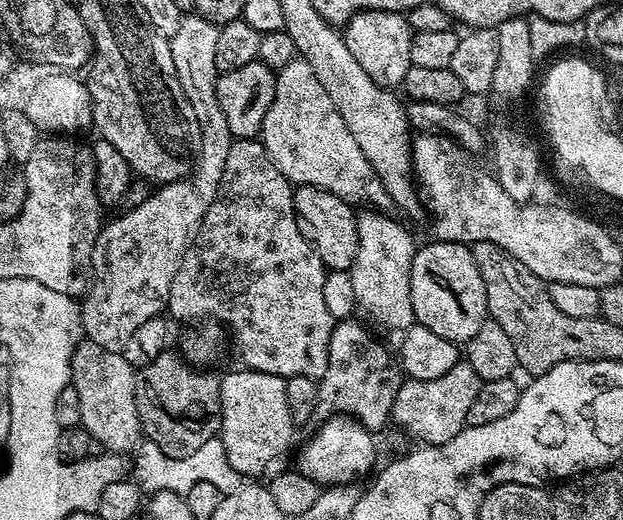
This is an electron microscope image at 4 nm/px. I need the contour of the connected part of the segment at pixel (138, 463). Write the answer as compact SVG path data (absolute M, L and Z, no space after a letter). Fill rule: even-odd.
M218 437L214 440L207 440L198 451L194 451L193 455L186 457L168 456L156 443L145 440L139 444L134 456L136 457L132 459L130 473L141 492L146 495L157 493L160 490L183 495L188 493L195 483L208 482L214 483L220 490L221 496L224 496L237 492L244 484L244 479L240 474L233 474L229 460L226 459L225 447Z

